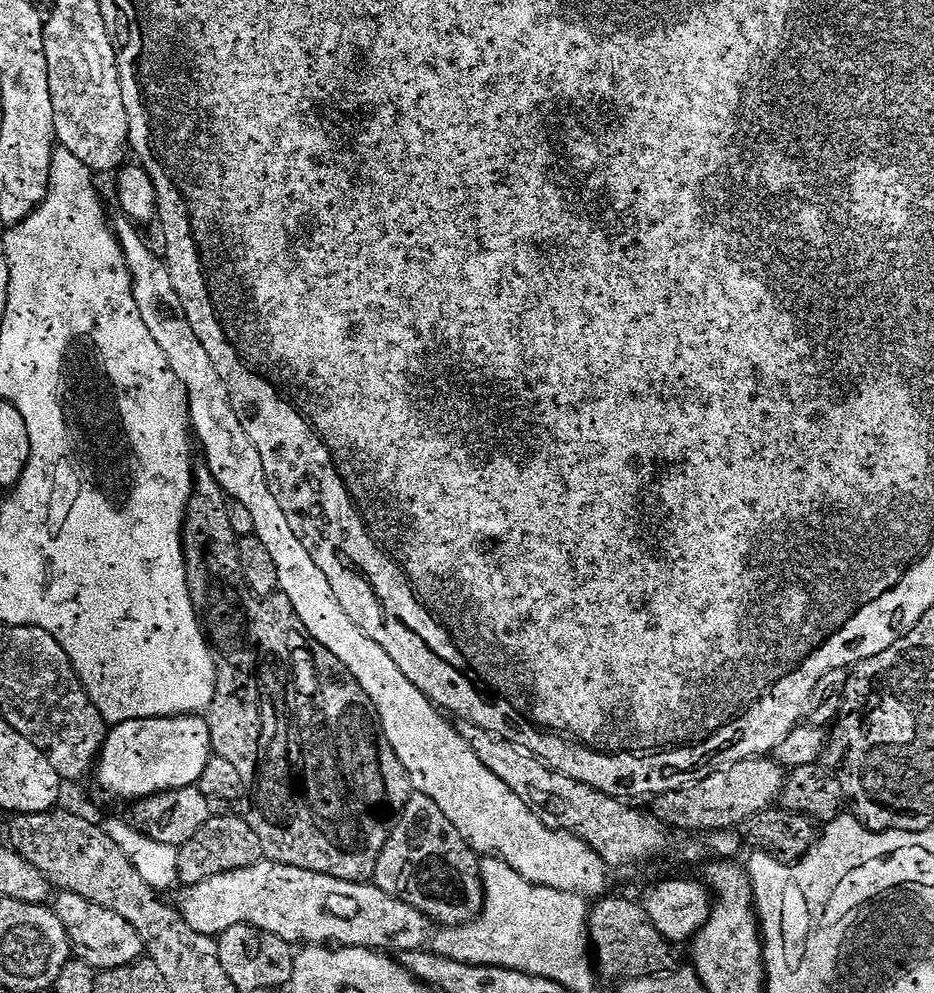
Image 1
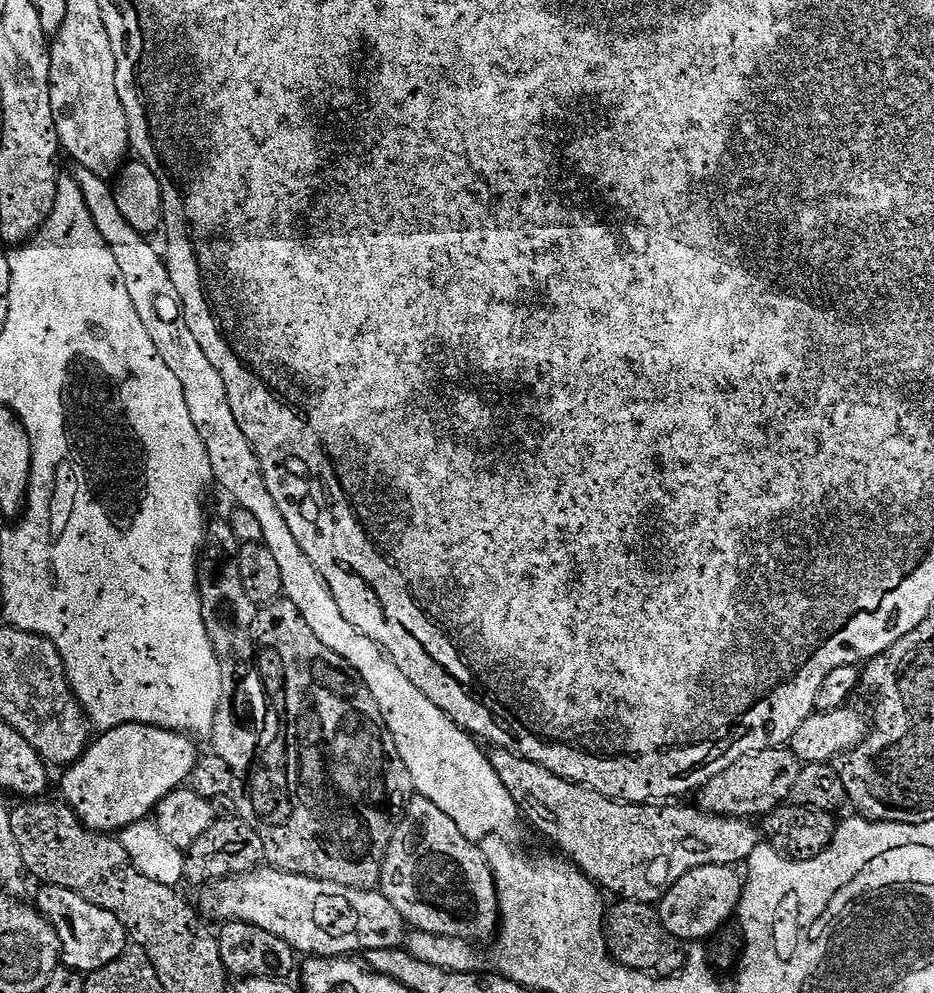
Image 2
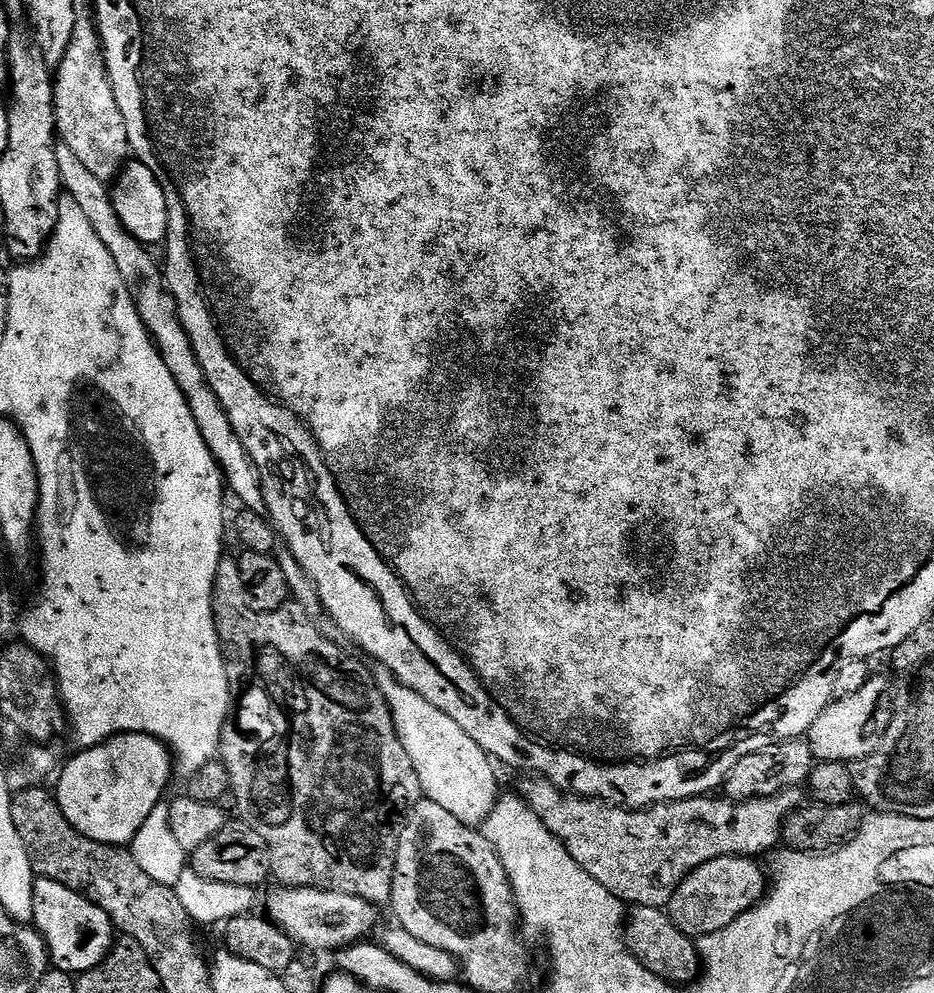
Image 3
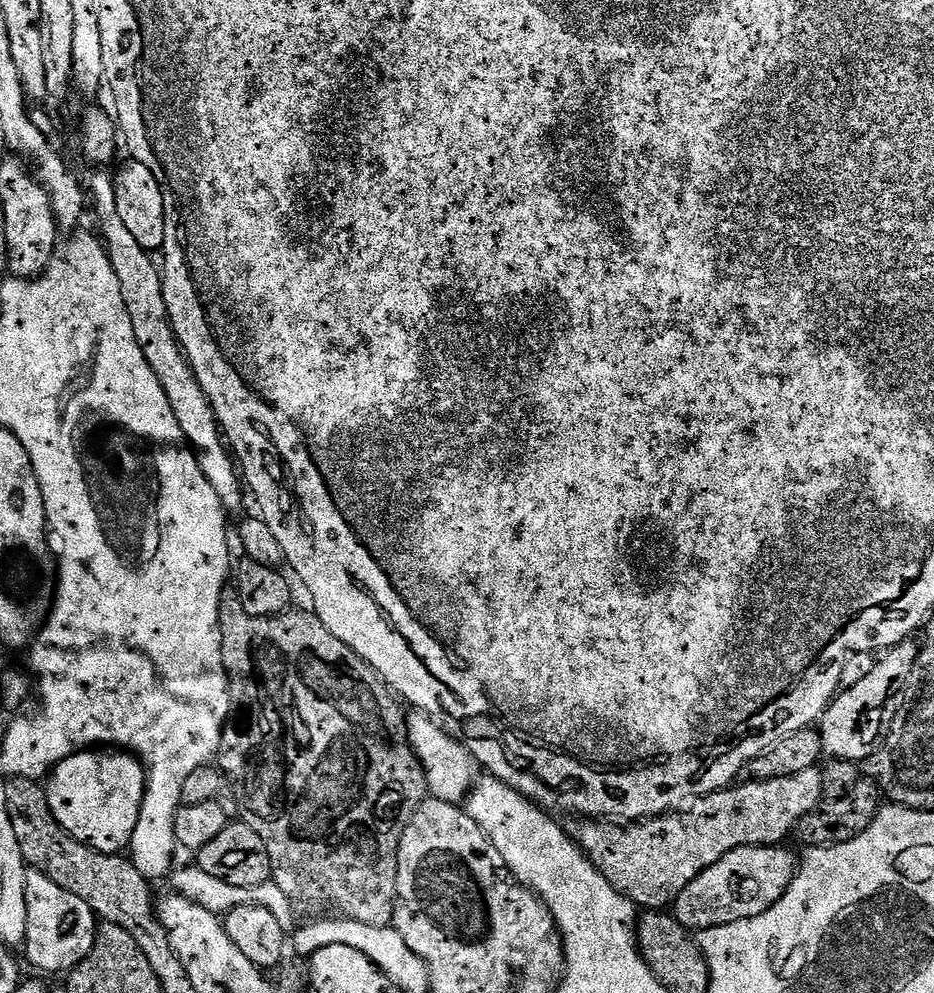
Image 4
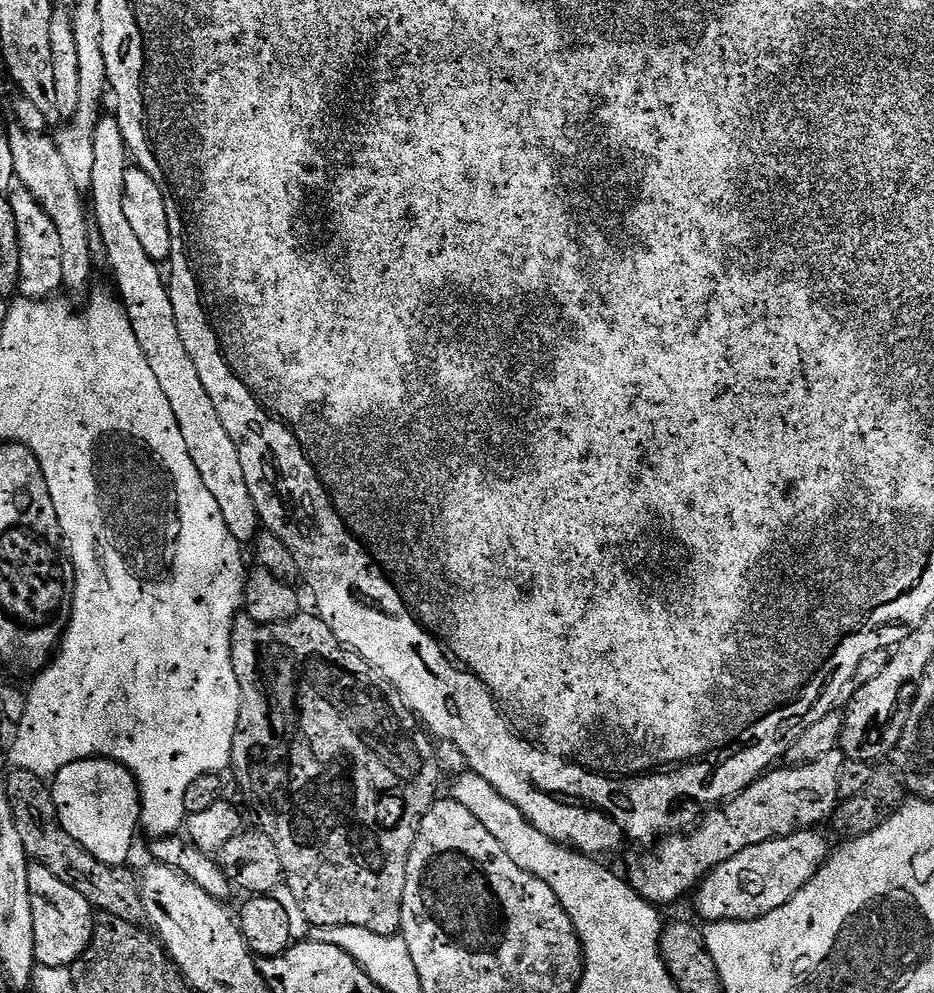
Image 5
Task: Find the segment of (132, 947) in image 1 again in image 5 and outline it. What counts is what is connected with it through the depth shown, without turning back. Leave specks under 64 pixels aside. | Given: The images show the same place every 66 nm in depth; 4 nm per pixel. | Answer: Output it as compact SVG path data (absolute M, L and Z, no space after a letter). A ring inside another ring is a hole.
M33 863L28 870L30 914L33 918L34 954L37 965L46 968L67 968L88 948L92 937L94 909L74 886L66 886L62 878L54 878L46 866Z

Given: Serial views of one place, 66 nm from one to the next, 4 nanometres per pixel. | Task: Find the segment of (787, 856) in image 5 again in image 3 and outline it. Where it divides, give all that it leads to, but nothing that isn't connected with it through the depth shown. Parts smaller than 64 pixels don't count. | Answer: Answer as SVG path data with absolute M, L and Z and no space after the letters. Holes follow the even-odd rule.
M727 856L726 858L714 858L714 862L706 862L706 866L698 866L698 870L691 872L680 883L672 900L666 905L668 917L672 919L674 926L678 926L678 930L682 930L690 937L699 938L730 926L734 918L750 911L766 895L766 872L765 869L763 872L756 864L759 863L747 856Z

